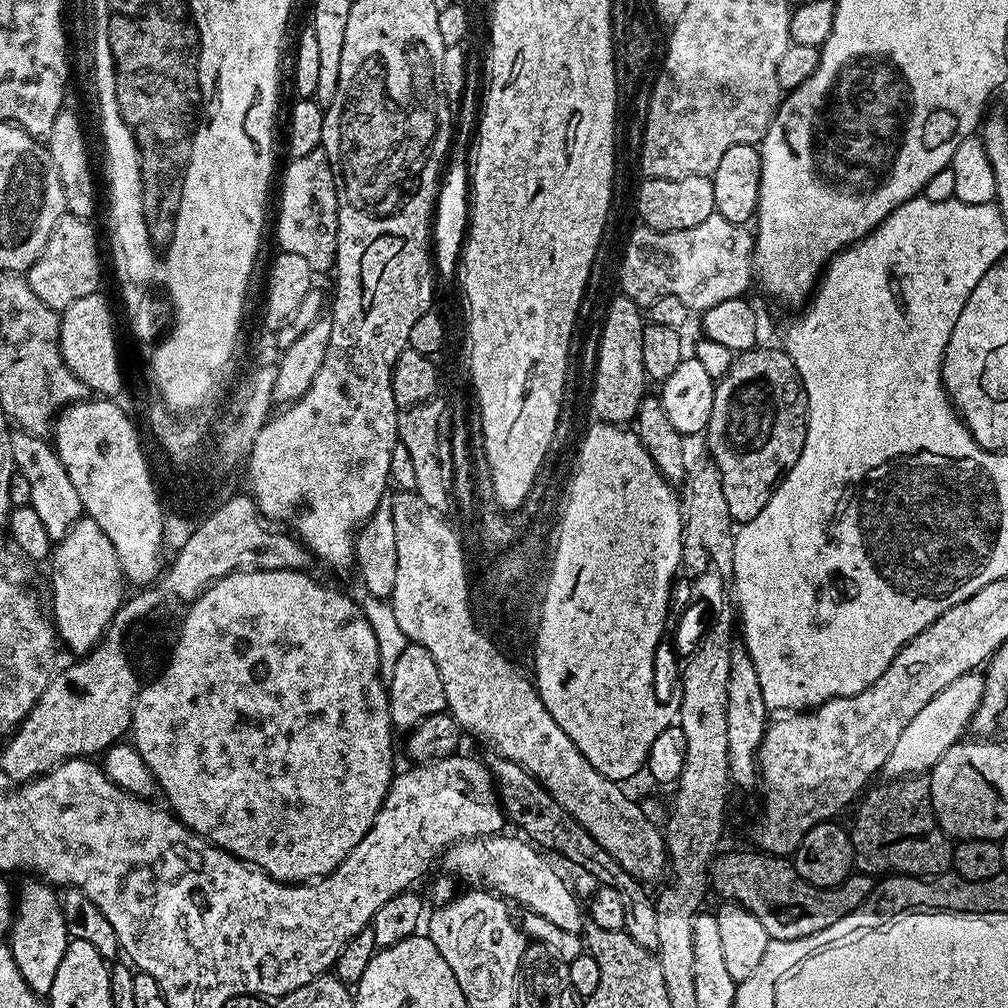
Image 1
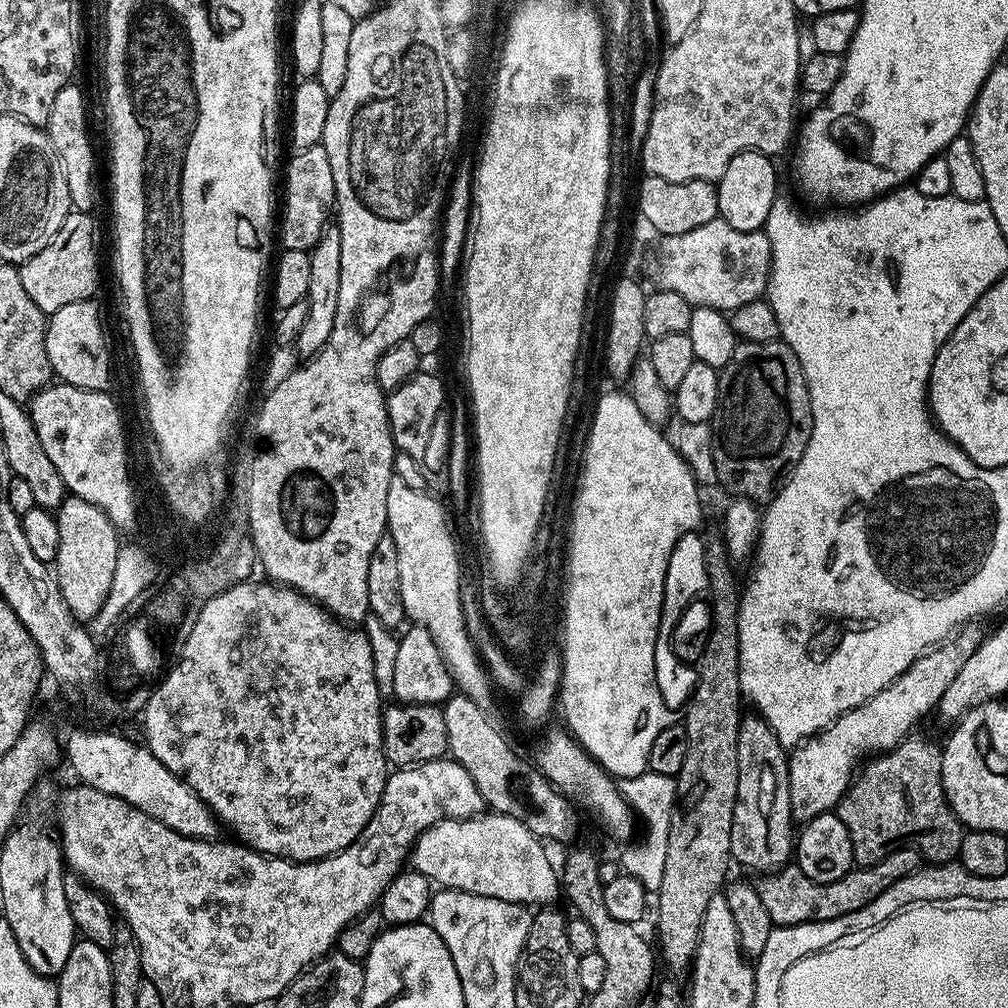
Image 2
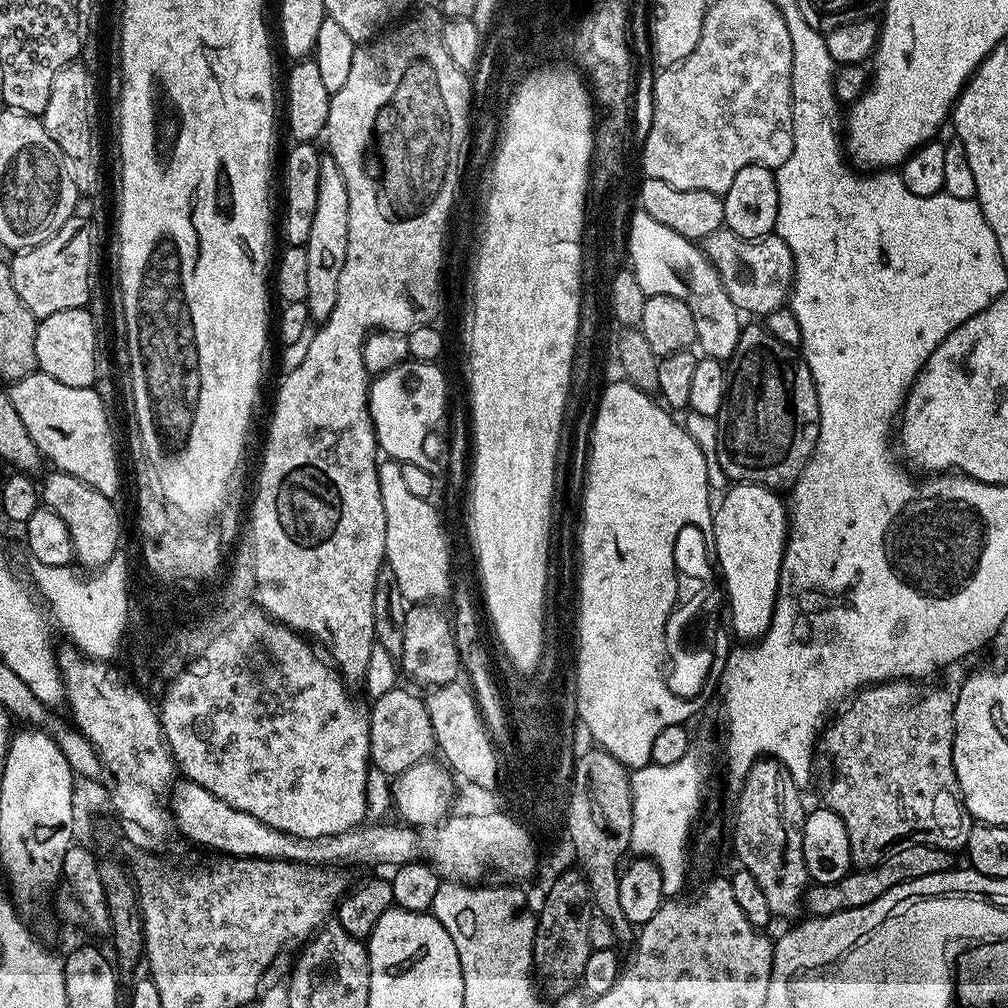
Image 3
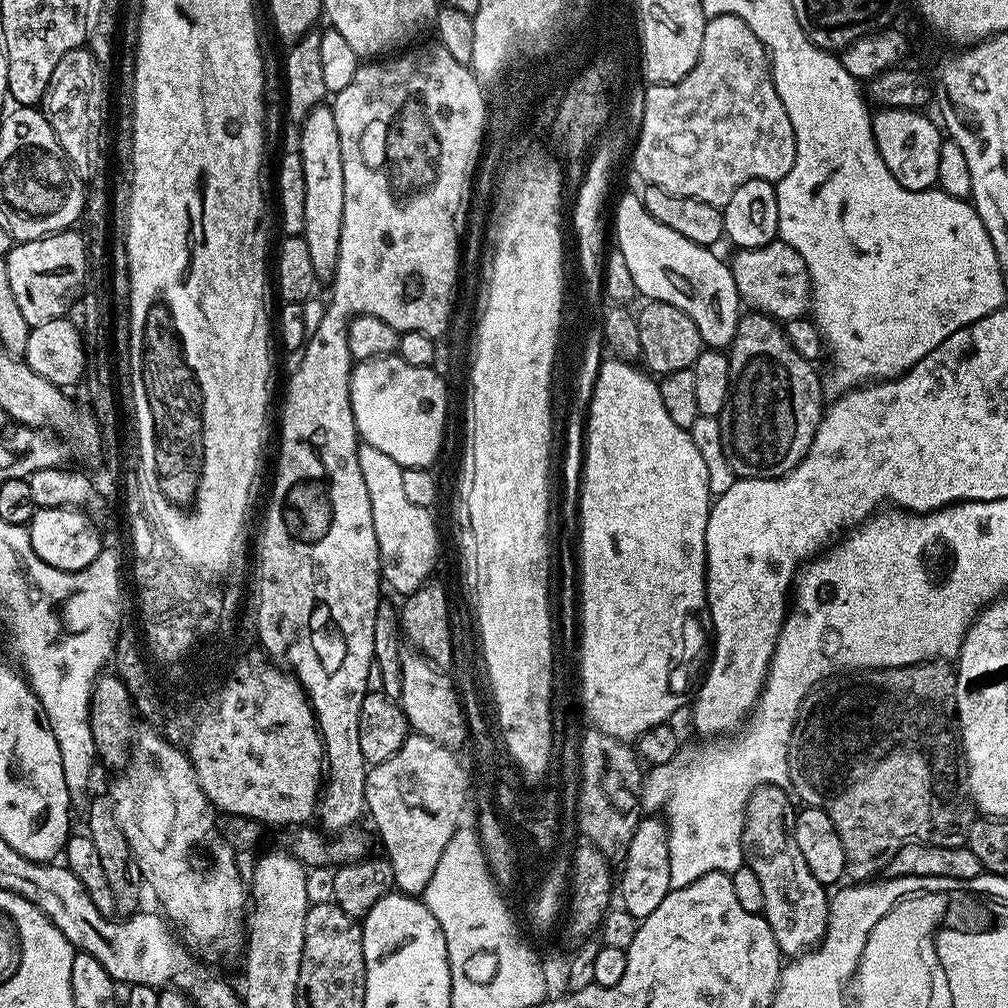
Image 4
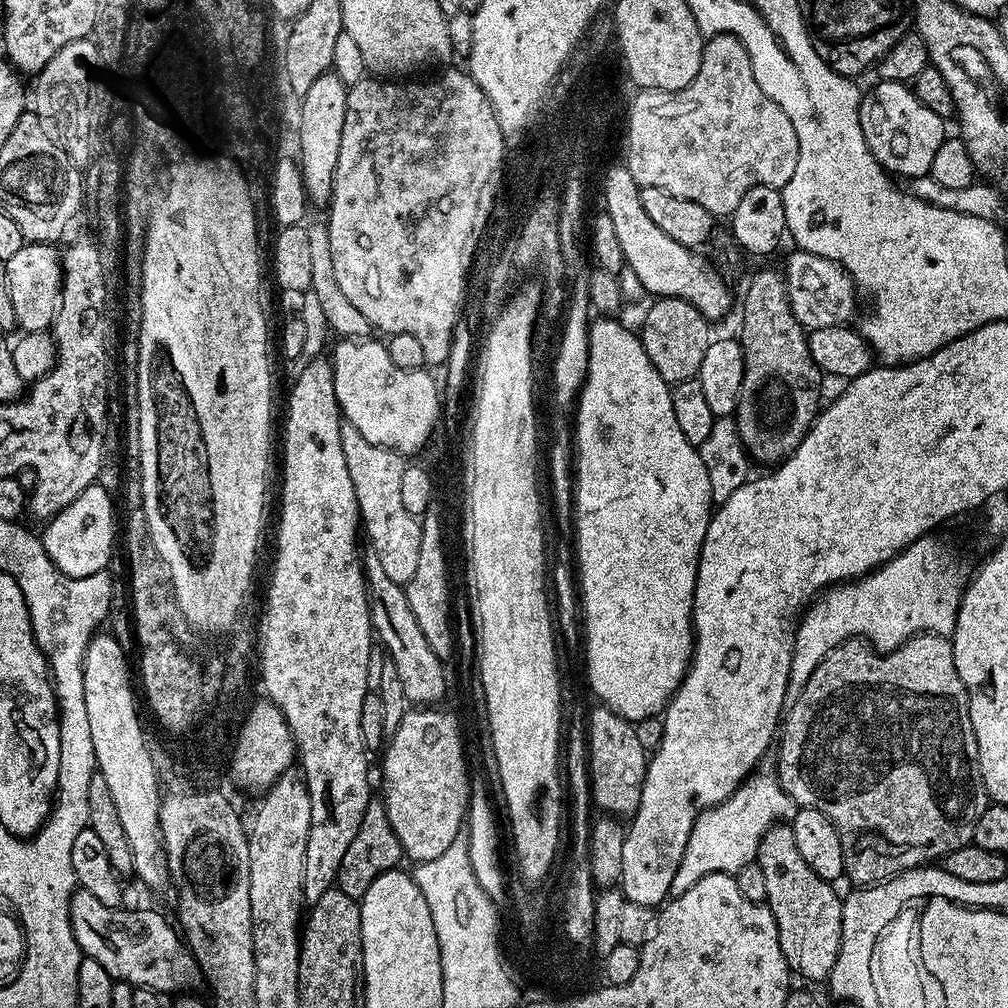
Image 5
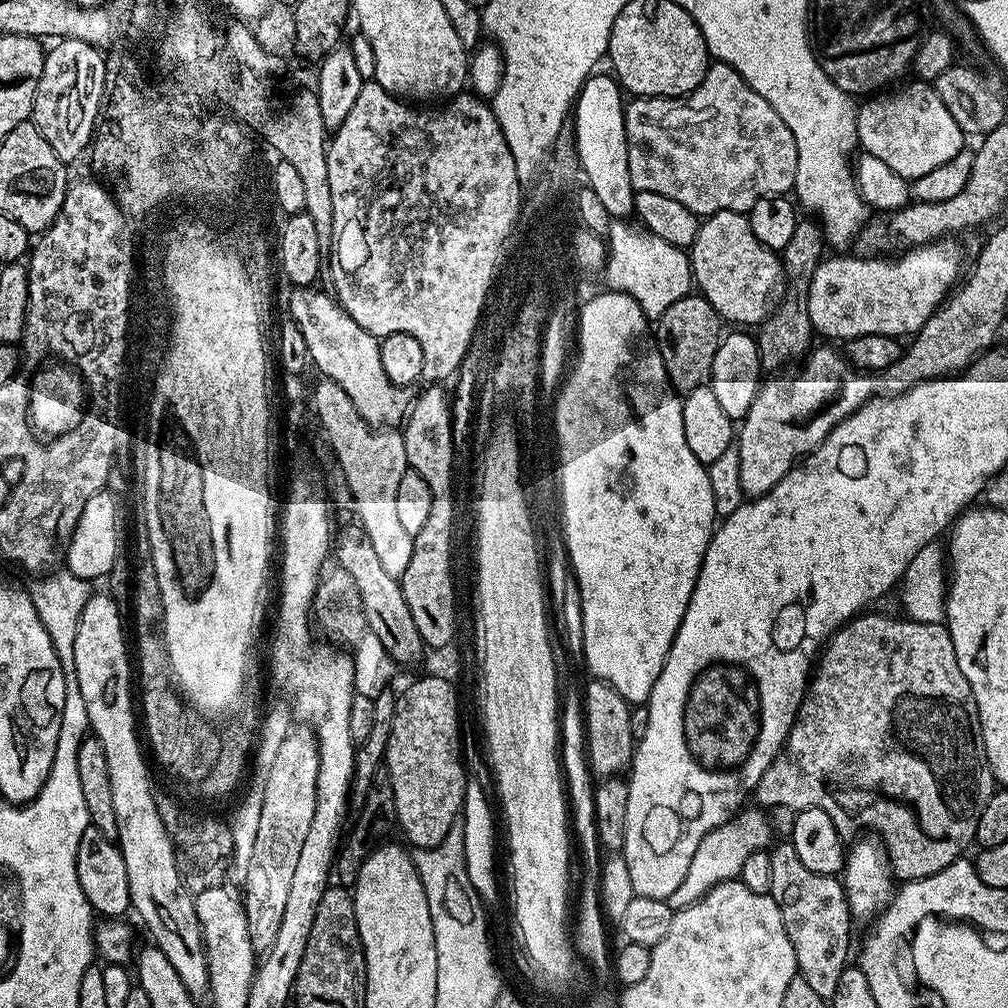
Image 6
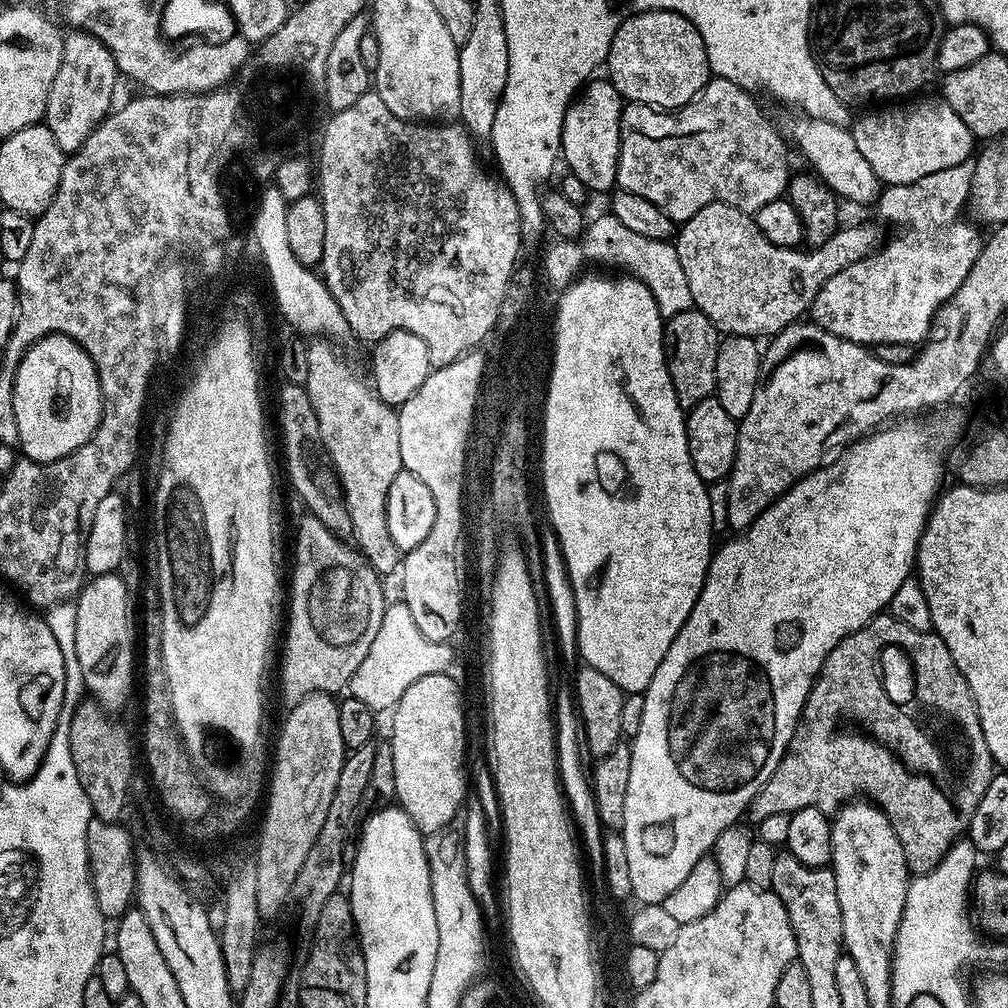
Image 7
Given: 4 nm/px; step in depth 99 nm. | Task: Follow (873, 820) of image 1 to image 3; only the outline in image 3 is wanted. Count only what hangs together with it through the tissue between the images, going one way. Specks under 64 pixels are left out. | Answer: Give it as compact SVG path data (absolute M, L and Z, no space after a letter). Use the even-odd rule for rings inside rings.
M911 679L886 680L882 684L869 684L867 688L861 688L855 696L851 697L850 703L843 709L845 712L836 721L833 719L823 729L818 740L819 747L821 749L824 747L824 752L828 755L833 770L836 771L832 776L832 785L824 792L823 803L831 808L834 814L838 814L838 818L842 818L842 826L846 826L846 838L850 838L852 863L856 868L874 866L882 857L888 855L893 846L899 845L901 842L929 844L949 850L960 850L963 849L968 837L970 817L965 812L964 802L960 799L956 789L956 775L954 774L954 762L952 761L952 747L954 746L954 734L956 733L956 702L953 693L951 691L949 693L943 692L940 688L920 689L916 684L919 683L913 682Z

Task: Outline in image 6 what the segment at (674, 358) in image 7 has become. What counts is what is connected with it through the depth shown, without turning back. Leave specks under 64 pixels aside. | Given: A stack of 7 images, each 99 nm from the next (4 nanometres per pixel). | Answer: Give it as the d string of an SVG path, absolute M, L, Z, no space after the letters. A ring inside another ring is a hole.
M699 294L679 298L678 302L667 307L666 312L655 321L656 345L662 354L666 374L677 392L683 394L709 383L714 366L714 354L718 350L722 335L720 327L720 315L714 310L714 306L710 306L707 298Z

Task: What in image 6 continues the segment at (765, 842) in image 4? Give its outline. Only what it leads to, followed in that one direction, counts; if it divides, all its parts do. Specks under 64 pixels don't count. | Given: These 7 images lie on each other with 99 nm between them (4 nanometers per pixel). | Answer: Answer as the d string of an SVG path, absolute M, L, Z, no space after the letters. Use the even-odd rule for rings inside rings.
M790 842L778 844L768 852L770 858L770 895L774 898L774 902L778 902L778 910L782 910L782 922L786 926L786 934L790 934L790 946L794 946L798 975L806 978L806 983L823 1000L831 1001L834 990L838 990L838 978L842 978L842 970L849 967L850 964L848 943L852 940L852 927L854 927L843 883L836 876L814 874L814 870L809 870L802 863L802 858L798 858L798 850L794 850L794 846Z

